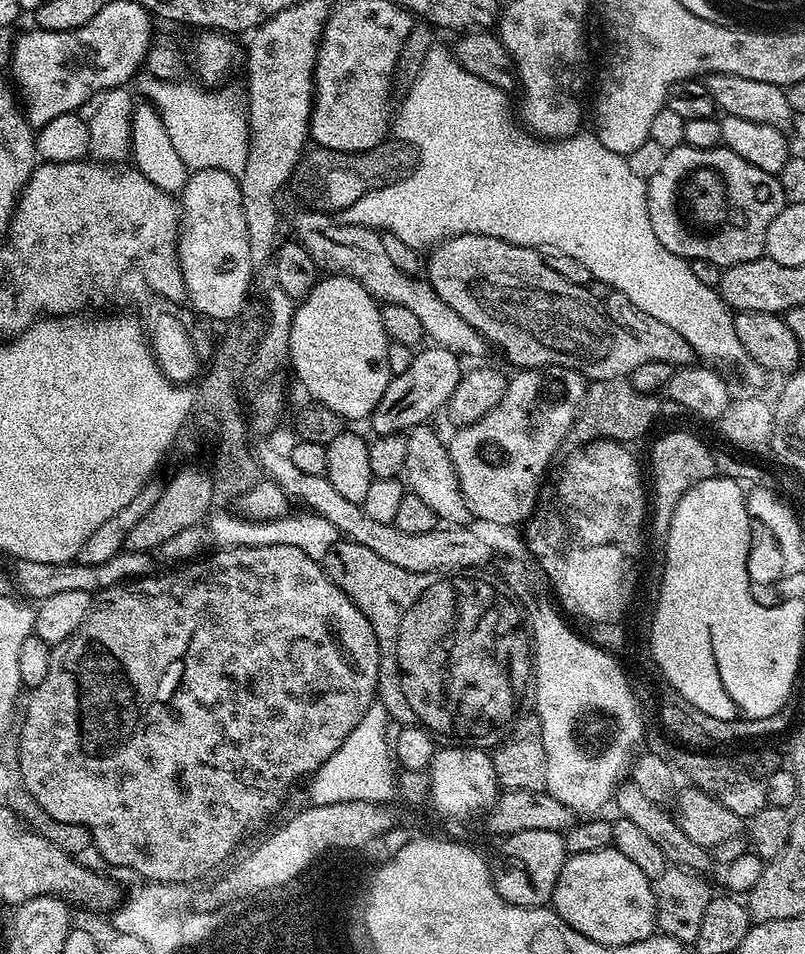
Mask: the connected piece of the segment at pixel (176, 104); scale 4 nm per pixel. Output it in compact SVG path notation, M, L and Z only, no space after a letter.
M145 79L144 92L147 103L152 104L162 114L162 122L166 122L166 134L170 134L170 142L174 150L178 150L178 158L186 162L189 170L226 170L239 178L246 170L248 157L248 121L245 113L236 109L236 104L224 90L209 90L199 83L179 84L179 79L157 80Z

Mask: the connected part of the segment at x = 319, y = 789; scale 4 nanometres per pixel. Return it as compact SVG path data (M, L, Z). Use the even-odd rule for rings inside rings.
M373 702L362 714L362 722L350 730L346 742L330 754L330 758L311 777L312 785L308 788L308 796L313 805L344 802L366 802L370 804L387 805L391 796L397 795L396 776L394 769L394 752L390 747L390 732L388 736L390 717L386 706Z

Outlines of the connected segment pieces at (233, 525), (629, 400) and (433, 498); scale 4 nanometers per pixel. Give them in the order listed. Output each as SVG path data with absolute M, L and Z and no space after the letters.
M216 510L209 515L206 525L212 535L212 543L217 549L225 548L261 548L262 546L298 546L298 550L302 550L310 558L323 561L324 555L330 550L330 546L334 546L336 541L341 539L340 532L330 526L330 522L326 518L315 515L309 511L300 510L300 513L289 514L287 516L279 516L273 520L249 520L246 516L224 512L228 510Z
M631 379L594 380L585 387L584 403L576 413L576 421L568 432L567 443L573 444L573 449L579 450L595 440L632 442L628 440L636 440L639 436L646 435L655 426L656 420L663 416L681 415L681 412L682 409L672 400L650 392L634 390Z
M425 422L408 429L403 479L410 491L418 494L418 498L422 498L422 502L426 502L426 506L430 506L430 510L434 510L434 514L441 521L467 521L464 519L469 519L470 516L468 499L465 498L460 489L458 474L454 470L454 462L448 453L445 437L440 437L430 425L431 423Z

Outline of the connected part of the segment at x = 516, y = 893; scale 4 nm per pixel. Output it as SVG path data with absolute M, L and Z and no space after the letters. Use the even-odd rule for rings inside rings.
M522 830L499 841L500 853L490 864L492 885L506 902L523 908L542 908L552 903L554 886L566 859L564 837L550 830Z

